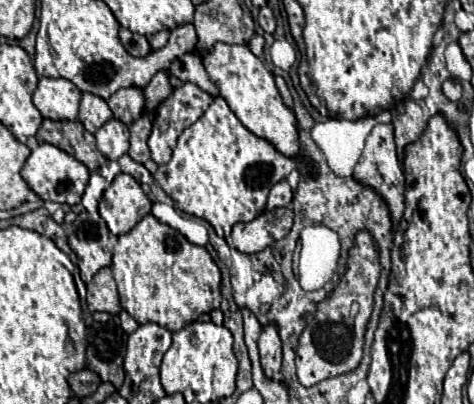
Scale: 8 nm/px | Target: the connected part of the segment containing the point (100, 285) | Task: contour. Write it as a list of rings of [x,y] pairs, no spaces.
[[[101,269],[91,283],[87,283],[87,305],[91,311],[107,311],[107,313],[119,313],[119,293],[115,287],[115,279],[111,275],[111,269]]]

